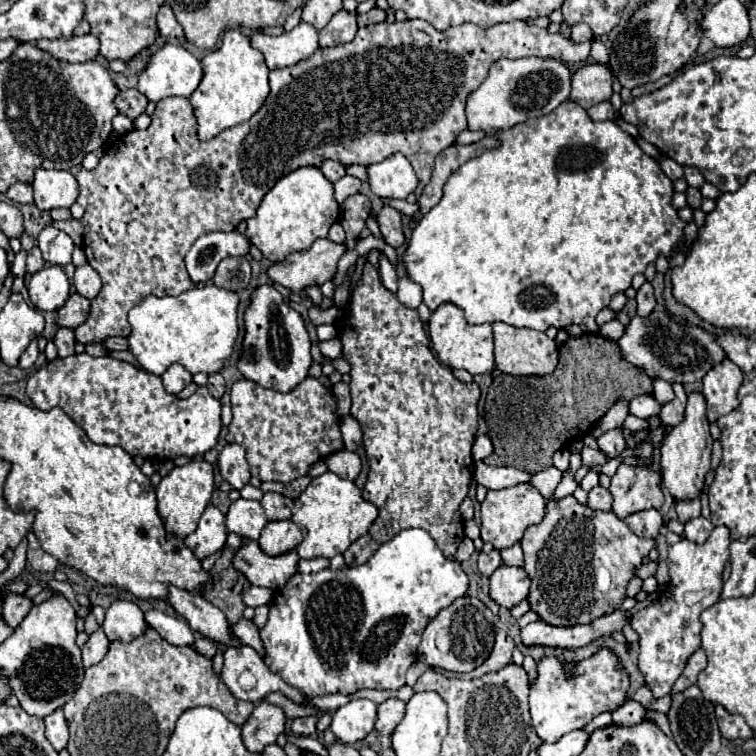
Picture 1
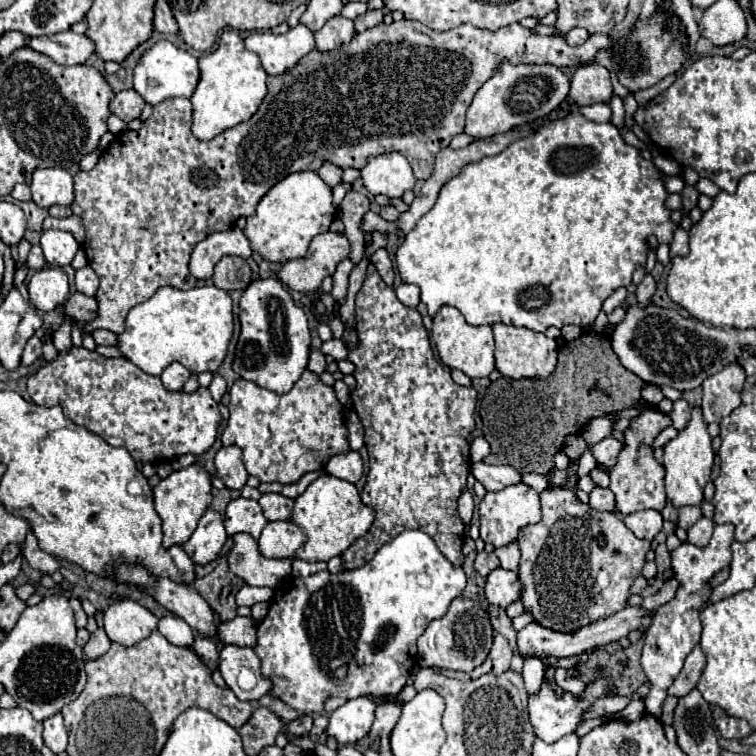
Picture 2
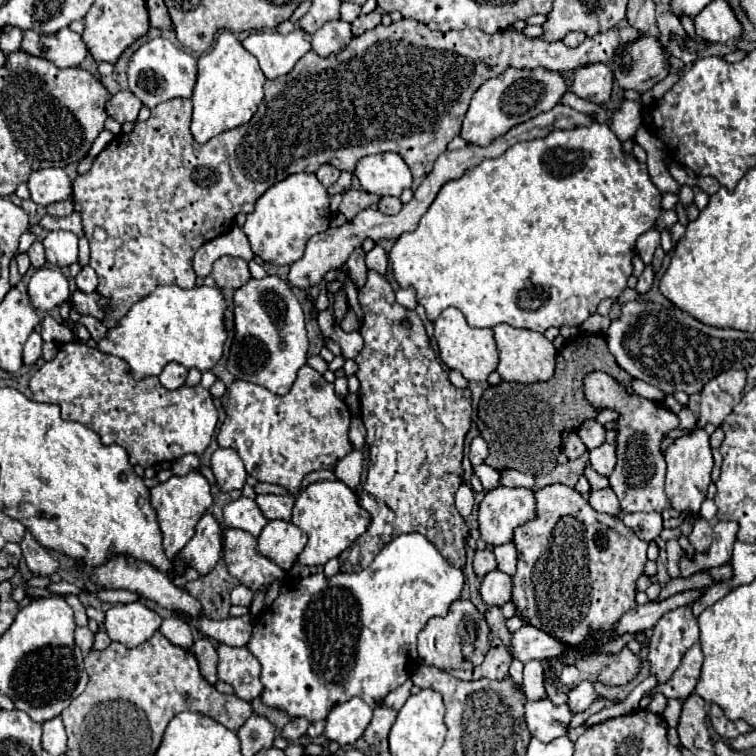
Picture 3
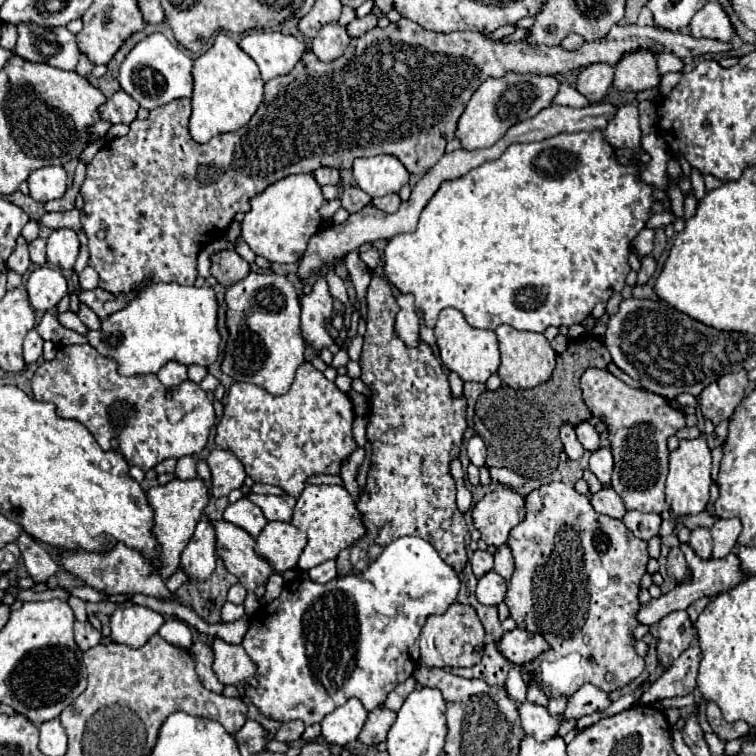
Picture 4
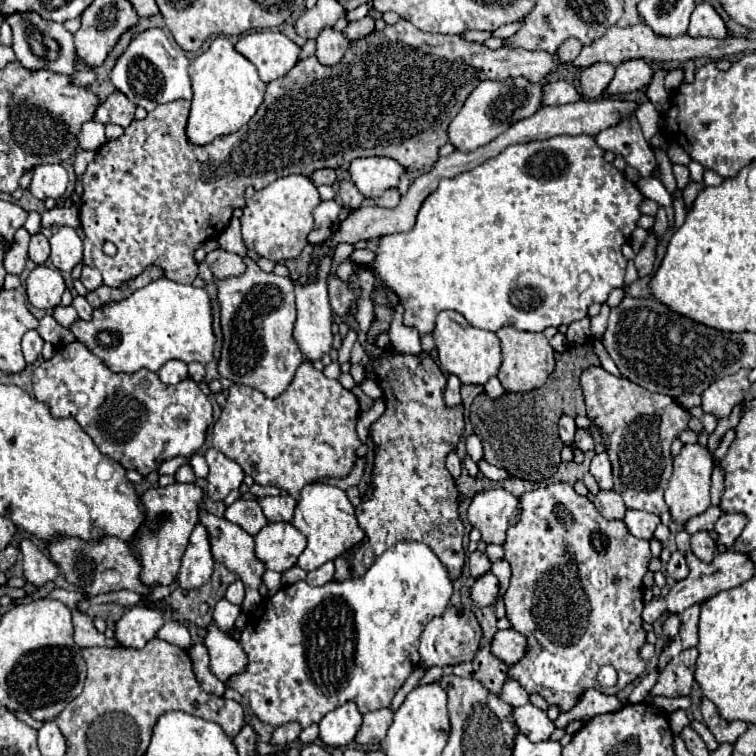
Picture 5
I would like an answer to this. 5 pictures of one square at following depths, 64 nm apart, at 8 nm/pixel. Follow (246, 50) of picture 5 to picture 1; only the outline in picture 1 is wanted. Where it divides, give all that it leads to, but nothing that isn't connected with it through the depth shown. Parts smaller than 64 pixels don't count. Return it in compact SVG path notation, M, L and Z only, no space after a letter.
M300 22L294 30L280 36L254 32L250 36L250 46L264 54L268 70L278 70L312 56L318 50L318 30L306 22Z

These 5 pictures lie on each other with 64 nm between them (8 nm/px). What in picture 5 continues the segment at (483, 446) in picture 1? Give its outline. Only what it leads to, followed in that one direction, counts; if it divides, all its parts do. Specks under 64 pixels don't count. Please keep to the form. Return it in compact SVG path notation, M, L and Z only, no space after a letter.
M470 434L470 436L466 438L466 450L468 450L468 454L470 454L470 458L472 458L474 462L478 462L478 460L484 456L484 452L482 452L482 442L478 440L476 434Z

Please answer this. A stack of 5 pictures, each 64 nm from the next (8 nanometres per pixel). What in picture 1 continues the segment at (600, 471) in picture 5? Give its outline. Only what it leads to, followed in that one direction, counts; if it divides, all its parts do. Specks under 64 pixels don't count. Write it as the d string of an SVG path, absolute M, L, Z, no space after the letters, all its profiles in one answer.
M622 428L610 430L606 434L602 434L598 438L598 450L606 456L606 458L616 458L622 454L622 450L626 448L626 440L622 436Z

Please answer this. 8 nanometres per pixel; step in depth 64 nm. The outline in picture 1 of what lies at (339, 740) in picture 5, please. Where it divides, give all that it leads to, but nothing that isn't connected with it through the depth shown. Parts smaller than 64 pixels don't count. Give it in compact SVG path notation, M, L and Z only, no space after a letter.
M366 698L350 700L346 706L332 714L330 730L344 744L354 744L364 740L372 732L376 722L376 704Z

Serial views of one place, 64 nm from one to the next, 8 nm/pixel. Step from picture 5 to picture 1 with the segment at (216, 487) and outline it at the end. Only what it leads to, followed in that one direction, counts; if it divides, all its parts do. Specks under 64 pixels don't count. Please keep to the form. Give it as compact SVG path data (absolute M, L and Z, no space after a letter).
M226 444L218 454L218 470L232 488L240 490L250 480L246 450L240 444Z

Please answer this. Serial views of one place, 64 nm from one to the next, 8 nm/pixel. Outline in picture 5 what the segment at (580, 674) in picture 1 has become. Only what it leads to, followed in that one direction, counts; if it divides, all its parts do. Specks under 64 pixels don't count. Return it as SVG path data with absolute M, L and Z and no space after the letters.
M530 702L520 706L520 708L514 708L512 718L514 718L516 728L524 736L528 736L528 740L532 740L532 742L548 740L550 734L554 732L554 722L548 720L546 712L542 712L540 708L532 706Z

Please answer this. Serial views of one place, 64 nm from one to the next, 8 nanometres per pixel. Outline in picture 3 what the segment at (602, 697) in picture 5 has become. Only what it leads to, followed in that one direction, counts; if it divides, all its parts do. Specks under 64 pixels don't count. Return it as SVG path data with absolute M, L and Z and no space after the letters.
M588 680L582 682L582 684L578 684L574 690L570 690L568 696L570 696L568 706L570 706L570 712L574 712L574 714L584 712L592 702L596 702L596 700L600 698L600 696L596 694L592 682L588 682Z

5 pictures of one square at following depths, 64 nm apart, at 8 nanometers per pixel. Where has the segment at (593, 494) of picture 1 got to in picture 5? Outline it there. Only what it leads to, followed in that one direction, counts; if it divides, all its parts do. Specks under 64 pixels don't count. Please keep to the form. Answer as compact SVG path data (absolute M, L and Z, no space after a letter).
M608 490L608 492L598 492L596 494L596 500L594 500L594 506L598 508L598 512L606 518L606 520L624 520L626 516L626 506L624 506L624 500L618 492L614 490Z

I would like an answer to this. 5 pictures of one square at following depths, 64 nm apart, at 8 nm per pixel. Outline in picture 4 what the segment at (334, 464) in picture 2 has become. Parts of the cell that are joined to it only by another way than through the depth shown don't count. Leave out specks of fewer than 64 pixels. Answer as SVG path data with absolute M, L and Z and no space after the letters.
M358 448L356 452L350 454L350 458L342 464L342 470L340 470L340 476L344 480L344 488L350 492L352 500L356 502L358 500L358 484L356 484L356 476L358 476L358 468L362 464L362 458L364 458L364 448Z

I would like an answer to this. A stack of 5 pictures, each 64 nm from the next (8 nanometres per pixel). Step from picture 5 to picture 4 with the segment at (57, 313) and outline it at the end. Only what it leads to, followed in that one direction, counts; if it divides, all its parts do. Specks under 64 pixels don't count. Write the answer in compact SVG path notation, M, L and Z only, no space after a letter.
M66 310L66 312L60 312L58 314L58 322L70 330L76 330L80 334L86 334L86 326L80 322L80 318L72 312L72 310Z

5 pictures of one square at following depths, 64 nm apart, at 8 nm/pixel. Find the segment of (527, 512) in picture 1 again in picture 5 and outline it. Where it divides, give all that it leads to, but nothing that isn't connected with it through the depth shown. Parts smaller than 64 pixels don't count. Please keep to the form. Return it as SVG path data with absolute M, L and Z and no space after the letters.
M490 488L490 490L480 490L474 494L468 506L468 520L474 528L480 530L482 540L486 544L504 544L506 530L518 522L518 498L510 494L504 488Z

